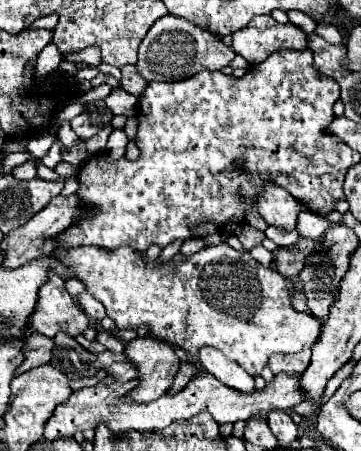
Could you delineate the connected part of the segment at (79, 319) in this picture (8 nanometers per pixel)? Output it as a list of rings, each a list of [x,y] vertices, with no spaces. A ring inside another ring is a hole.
[[[52,272],[48,276],[48,282],[40,288],[36,314],[32,316],[34,330],[48,338],[54,338],[58,332],[76,338],[88,328],[88,324],[88,314],[68,294],[64,280]]]

